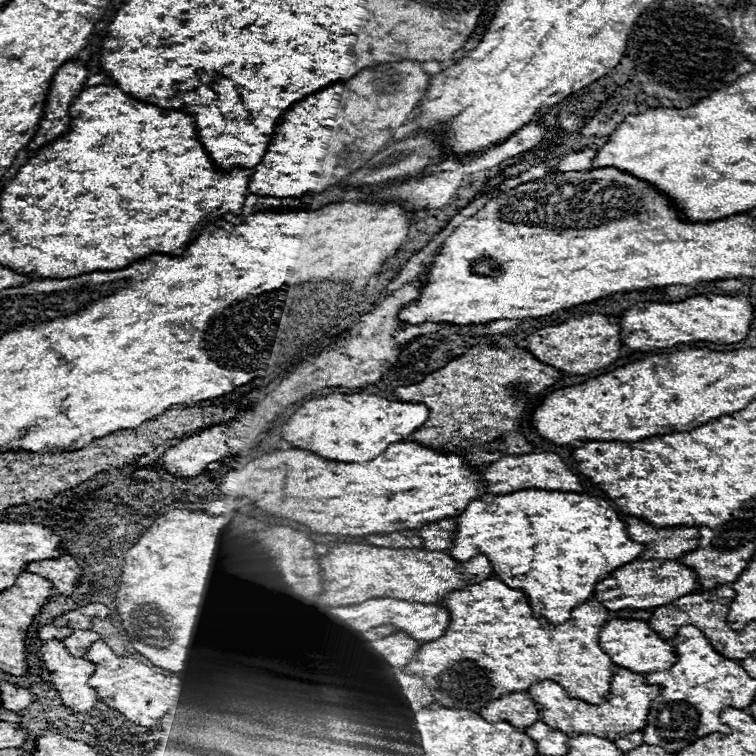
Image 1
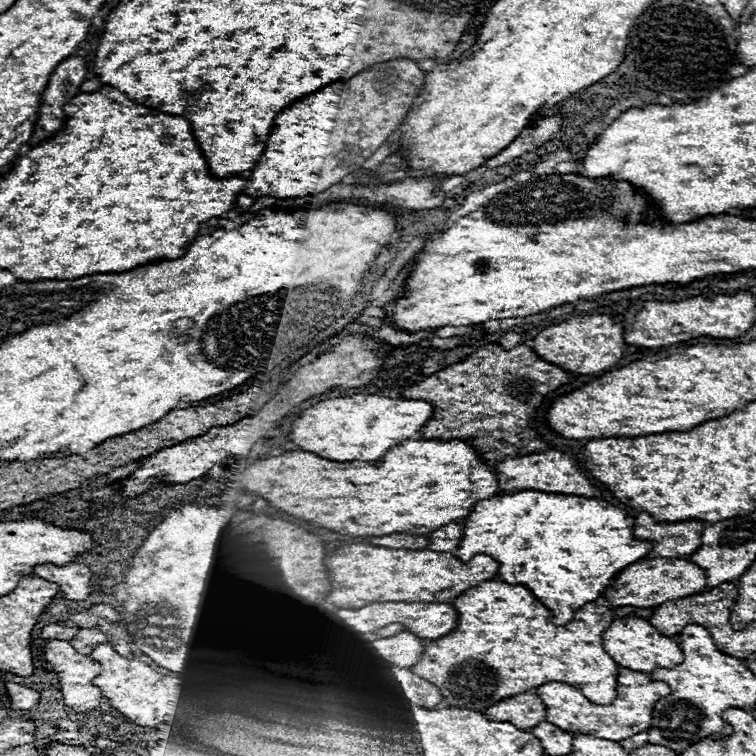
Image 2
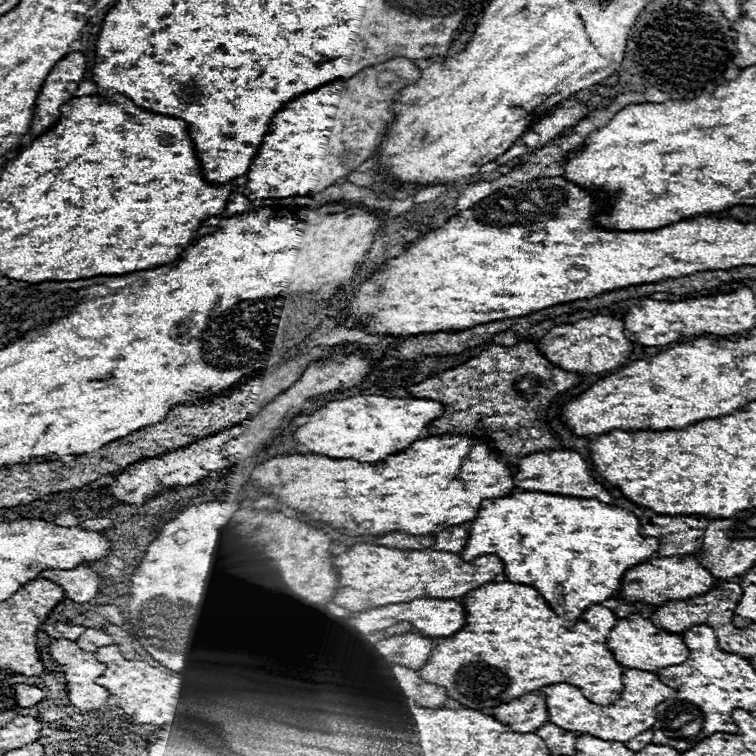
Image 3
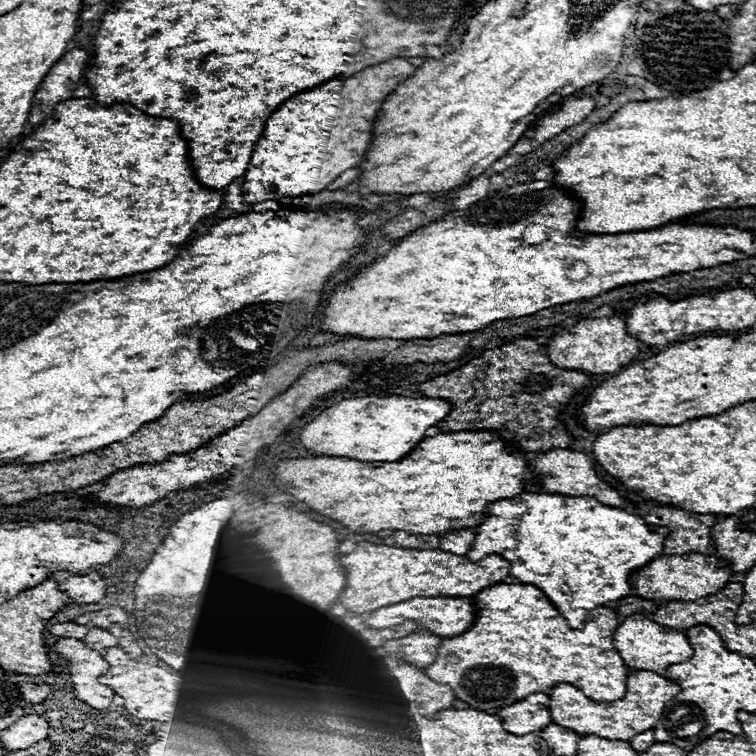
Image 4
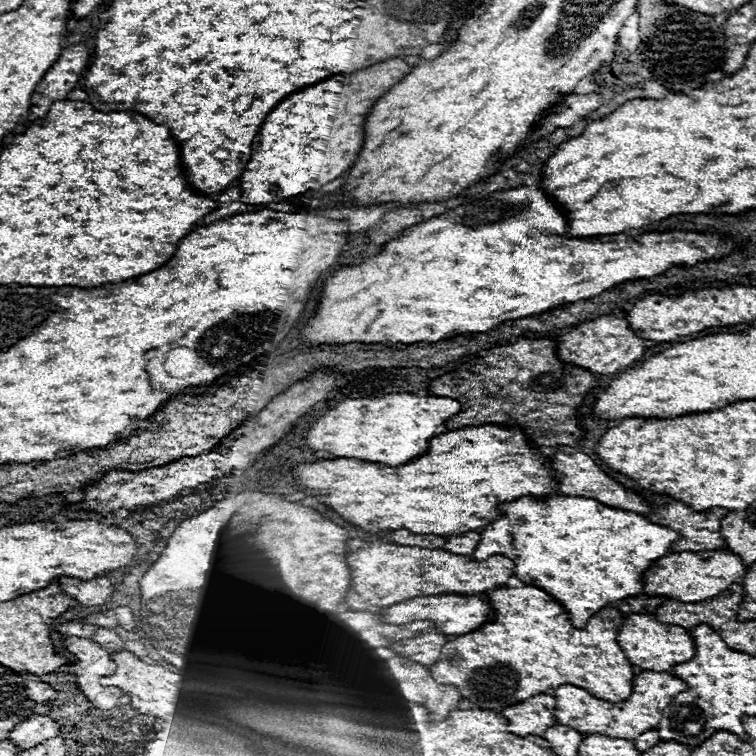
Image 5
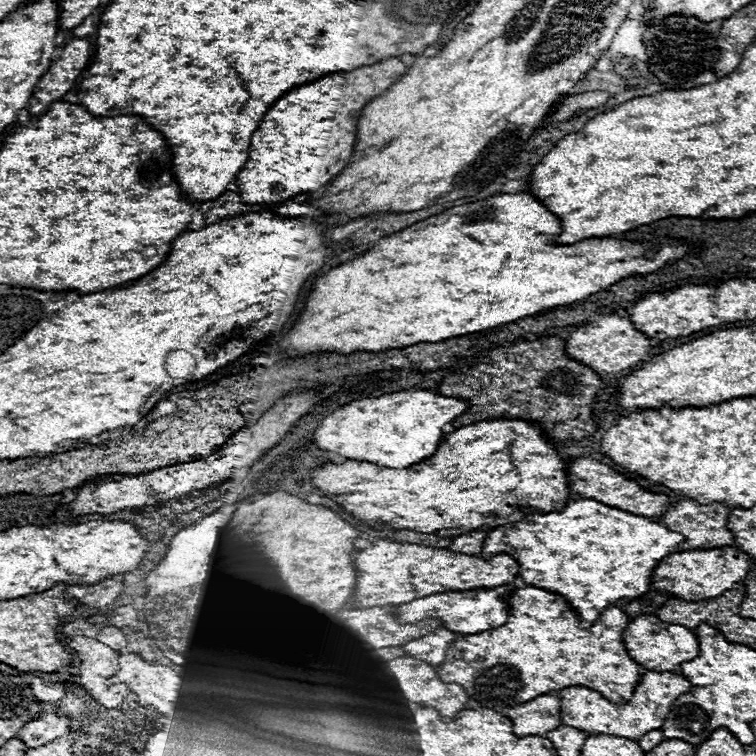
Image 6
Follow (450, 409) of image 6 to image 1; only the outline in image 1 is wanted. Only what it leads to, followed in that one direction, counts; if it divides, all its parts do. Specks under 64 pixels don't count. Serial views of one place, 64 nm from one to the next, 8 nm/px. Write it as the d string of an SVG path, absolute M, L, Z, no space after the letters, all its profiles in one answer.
M330 394L298 408L282 430L282 438L300 450L336 462L366 462L380 456L390 444L408 440L428 420L424 404L406 404L374 394Z

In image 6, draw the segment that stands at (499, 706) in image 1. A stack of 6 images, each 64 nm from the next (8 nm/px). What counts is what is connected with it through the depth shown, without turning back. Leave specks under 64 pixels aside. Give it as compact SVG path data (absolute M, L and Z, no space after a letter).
M556 694L538 696L526 704L506 710L512 720L512 732L516 736L546 736L550 730L558 728L560 722L560 700Z

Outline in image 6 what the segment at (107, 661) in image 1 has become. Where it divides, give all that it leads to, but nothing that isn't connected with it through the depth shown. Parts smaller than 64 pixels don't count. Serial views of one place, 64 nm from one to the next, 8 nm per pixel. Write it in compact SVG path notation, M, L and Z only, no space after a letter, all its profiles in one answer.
M122 654L120 670L106 680L106 684L124 682L138 696L142 706L154 706L160 714L174 716L174 704L178 706L182 674L162 666L150 664L138 654Z

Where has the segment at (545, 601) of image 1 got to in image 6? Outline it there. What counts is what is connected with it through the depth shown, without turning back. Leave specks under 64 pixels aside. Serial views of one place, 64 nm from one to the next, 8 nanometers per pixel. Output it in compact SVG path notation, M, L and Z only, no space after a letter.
M578 498L570 500L562 512L528 514L520 522L490 530L480 556L510 554L518 560L518 574L526 584L562 594L590 626L606 606L644 596L652 586L652 572L658 562L678 552L682 542L680 532L670 532L652 518Z

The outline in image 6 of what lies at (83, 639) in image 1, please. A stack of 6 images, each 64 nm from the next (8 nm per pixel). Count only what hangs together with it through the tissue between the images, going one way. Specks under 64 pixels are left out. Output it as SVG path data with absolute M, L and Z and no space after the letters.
M106 626L106 628L98 634L98 640L100 640L100 642L104 642L106 646L110 646L110 648L118 650L118 652L122 652L122 650L128 646L126 636L124 636L124 634L122 634L122 630L120 630L120 628L116 628L116 626Z

